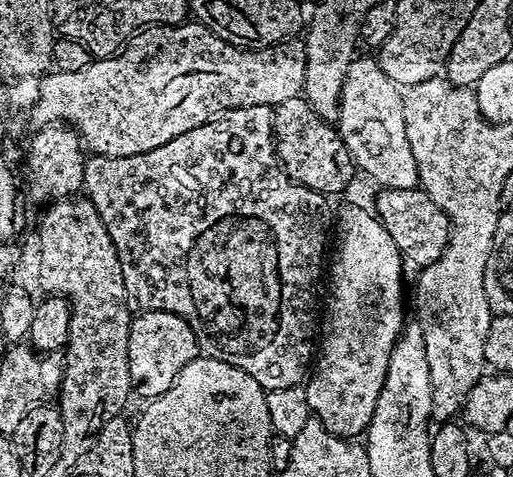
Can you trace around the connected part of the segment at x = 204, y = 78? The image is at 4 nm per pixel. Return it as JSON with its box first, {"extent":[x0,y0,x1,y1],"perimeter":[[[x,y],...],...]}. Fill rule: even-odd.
{"extent":[29,21,307,157],"perimeter":[[[186,21],[171,25],[147,27],[137,32],[124,47],[107,59],[93,59],[83,69],[67,73],[50,70],[40,80],[37,100],[29,115],[38,128],[64,123],[77,132],[86,152],[103,157],[135,157],[175,137],[217,118],[232,107],[267,105],[275,108],[305,90],[307,53],[304,42],[294,37],[273,47],[250,49],[223,41],[202,23]]]}

